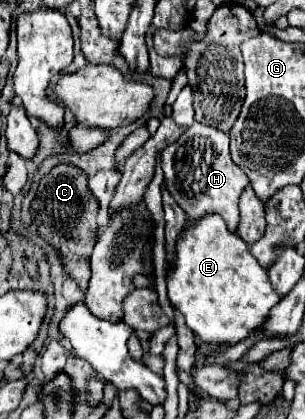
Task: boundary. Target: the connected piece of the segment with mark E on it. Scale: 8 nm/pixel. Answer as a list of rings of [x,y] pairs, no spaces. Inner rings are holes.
[[[206,215],[196,223],[188,223],[184,237],[176,245],[176,265],[168,275],[168,297],[170,303],[184,315],[186,325],[204,343],[214,343],[220,347],[238,345],[252,333],[262,331],[270,309],[280,301],[278,293],[272,289],[266,269],[262,269],[250,255],[248,245],[236,233],[228,231],[226,221],[220,215]]]

